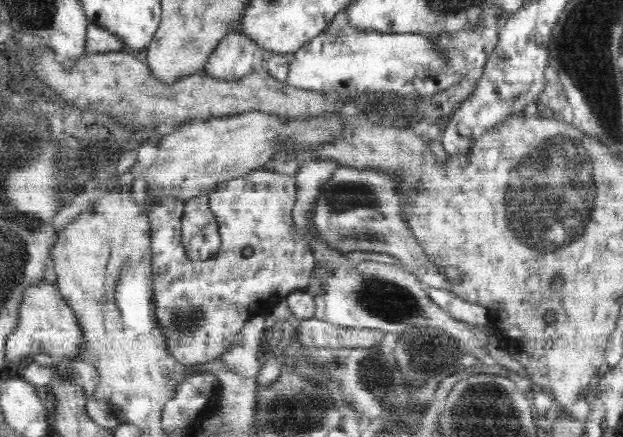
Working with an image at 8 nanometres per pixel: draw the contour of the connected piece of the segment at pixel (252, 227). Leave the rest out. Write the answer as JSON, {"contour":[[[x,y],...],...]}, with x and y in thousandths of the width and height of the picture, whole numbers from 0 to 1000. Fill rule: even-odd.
{"contour":[[[409,387],[374,412],[352,416],[334,449],[337,481],[348,503],[356,551],[352,574],[334,595],[310,597],[291,565],[291,499],[297,460],[268,451],[244,471],[244,483],[238,490],[242,515],[249,725],[266,767],[274,812],[300,838],[352,819],[358,805],[364,805],[364,796],[380,789],[382,764],[396,732],[416,721],[427,723],[464,670],[491,664],[496,634],[509,604],[493,549],[480,535],[472,513],[469,487],[477,449],[474,398],[445,398],[433,387]],[[393,563],[406,568],[406,584],[400,590],[388,588]]]}

